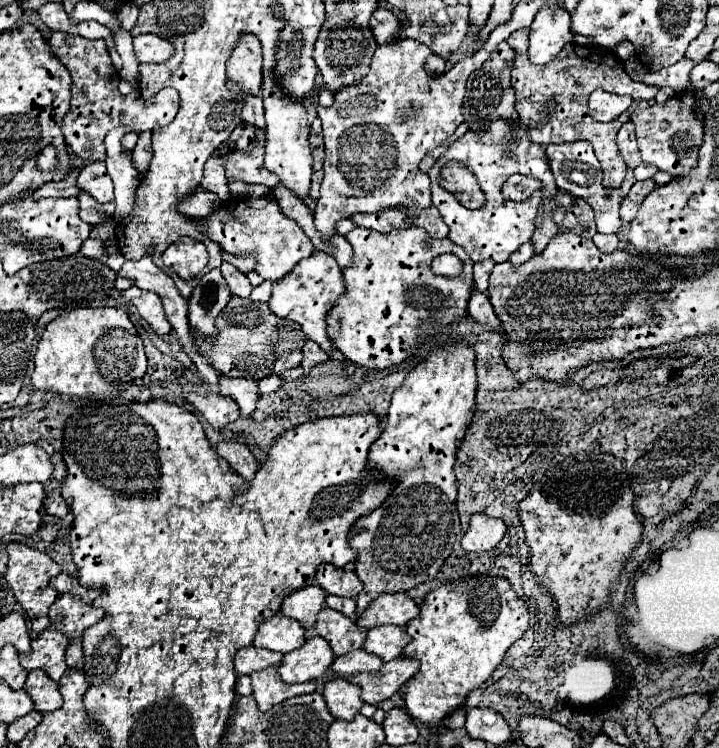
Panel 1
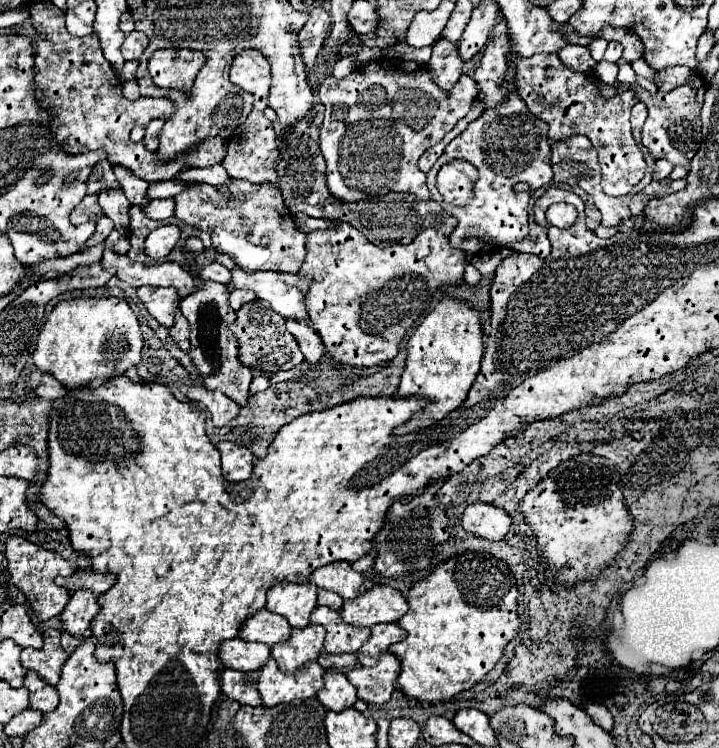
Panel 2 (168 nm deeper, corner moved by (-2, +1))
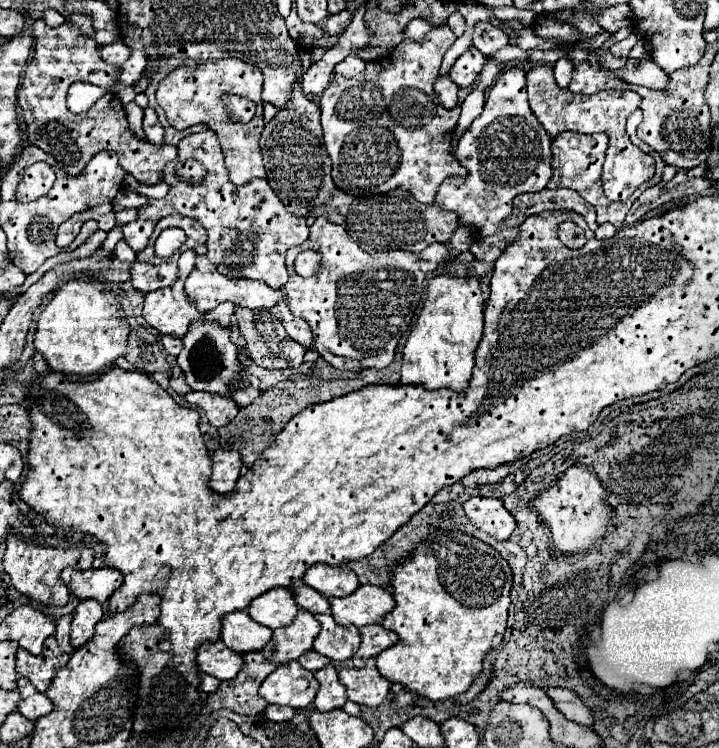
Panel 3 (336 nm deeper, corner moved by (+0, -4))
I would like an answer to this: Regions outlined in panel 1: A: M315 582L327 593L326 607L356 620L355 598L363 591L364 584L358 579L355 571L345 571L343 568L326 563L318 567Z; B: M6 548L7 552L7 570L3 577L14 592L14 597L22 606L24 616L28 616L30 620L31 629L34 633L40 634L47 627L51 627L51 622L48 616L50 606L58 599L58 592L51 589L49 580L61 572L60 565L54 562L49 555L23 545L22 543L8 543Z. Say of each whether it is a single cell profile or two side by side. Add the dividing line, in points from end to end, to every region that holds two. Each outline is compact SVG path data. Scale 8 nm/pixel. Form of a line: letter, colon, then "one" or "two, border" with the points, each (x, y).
A: two, border (327, 595), (332, 594), (340, 597), (354, 598)
B: one

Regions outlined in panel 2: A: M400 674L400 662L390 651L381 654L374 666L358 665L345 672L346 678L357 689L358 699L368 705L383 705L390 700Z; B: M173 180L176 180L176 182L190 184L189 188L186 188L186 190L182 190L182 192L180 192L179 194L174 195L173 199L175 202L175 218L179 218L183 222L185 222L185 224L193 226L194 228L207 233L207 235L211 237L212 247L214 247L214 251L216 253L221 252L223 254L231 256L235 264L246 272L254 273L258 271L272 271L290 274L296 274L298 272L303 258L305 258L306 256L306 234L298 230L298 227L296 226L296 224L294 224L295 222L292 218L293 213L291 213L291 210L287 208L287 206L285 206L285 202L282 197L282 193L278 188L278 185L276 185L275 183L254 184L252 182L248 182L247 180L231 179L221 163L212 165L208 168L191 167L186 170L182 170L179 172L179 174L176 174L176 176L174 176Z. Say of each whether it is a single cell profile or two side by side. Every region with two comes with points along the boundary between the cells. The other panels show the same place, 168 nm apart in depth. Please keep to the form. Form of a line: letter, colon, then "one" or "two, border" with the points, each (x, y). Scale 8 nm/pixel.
A: one
B: two, border (230, 179), (219, 185), (192, 182), (190, 184)

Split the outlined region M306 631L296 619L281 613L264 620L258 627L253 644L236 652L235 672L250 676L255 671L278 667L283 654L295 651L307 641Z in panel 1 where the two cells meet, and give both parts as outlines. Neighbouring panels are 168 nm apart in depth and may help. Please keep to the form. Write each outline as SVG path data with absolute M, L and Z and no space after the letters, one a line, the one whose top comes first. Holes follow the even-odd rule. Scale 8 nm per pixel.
M279 613L260 624L253 645L286 654L295 651L307 641L306 631L296 619Z
M248 645L236 652L234 669L237 675L251 675L255 671L263 671L268 667L278 667L283 660L283 654L270 649Z

